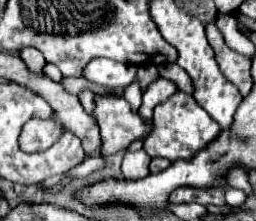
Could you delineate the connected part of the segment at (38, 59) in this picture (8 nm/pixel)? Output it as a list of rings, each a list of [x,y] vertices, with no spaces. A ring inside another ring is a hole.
[[[24,48],[24,50],[20,52],[20,58],[26,62],[30,74],[44,74],[46,60],[44,60],[44,56],[42,56],[40,52],[36,52],[36,50],[32,50],[32,48],[28,48],[28,50]]]

